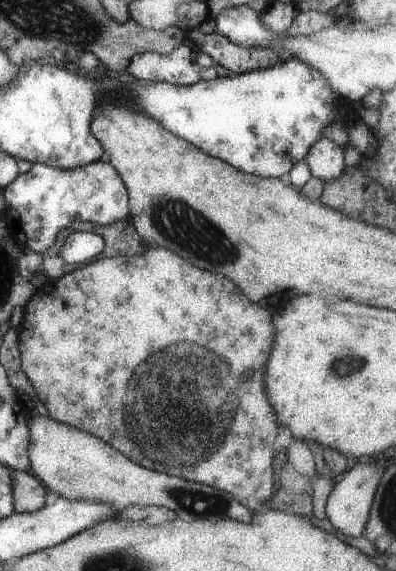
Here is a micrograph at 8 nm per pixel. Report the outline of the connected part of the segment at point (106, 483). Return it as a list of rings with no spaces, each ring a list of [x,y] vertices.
[[[42,411],[29,413],[29,432],[31,434],[31,444],[29,444],[28,456],[31,460],[31,470],[35,475],[40,476],[46,487],[60,497],[71,499],[72,501],[101,501],[111,505],[117,511],[129,505],[139,505],[148,507],[157,505],[174,510],[179,518],[184,521],[208,520],[216,523],[217,521],[230,518],[241,521],[242,523],[253,522],[255,512],[242,505],[240,501],[228,492],[213,488],[195,481],[181,479],[175,475],[159,472],[145,468],[124,453],[115,450],[113,445],[107,444],[88,432],[83,432],[71,427],[65,422],[61,423],[55,418],[47,416]]]

